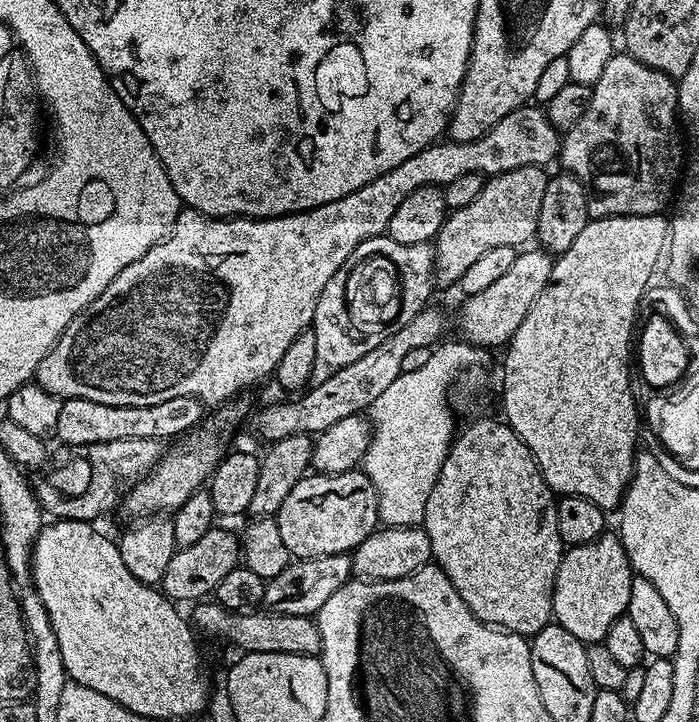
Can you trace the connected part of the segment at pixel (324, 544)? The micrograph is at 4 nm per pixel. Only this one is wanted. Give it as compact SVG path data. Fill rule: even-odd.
M362 470L330 474L329 476L323 474L303 476L298 482L298 486L294 486L294 490L290 490L290 495L287 496L286 502L282 502L275 517L286 550L292 557L301 560L326 554L351 553L371 532L376 531L380 519L376 491L370 478Z

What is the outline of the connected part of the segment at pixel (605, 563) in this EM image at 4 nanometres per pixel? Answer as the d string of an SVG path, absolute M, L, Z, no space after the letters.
M605 534L592 542L571 545L560 557L552 591L552 620L570 630L585 646L601 643L606 630L628 611L633 575L619 535Z

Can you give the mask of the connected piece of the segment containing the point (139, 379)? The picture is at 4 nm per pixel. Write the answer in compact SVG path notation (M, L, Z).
M525 106L506 114L506 118L502 118L502 122L495 124L480 140L472 140L468 144L437 142L431 144L426 150L418 150L414 158L406 158L402 166L394 166L394 170L386 170L378 178L374 178L374 182L354 190L354 194L346 194L346 198L326 202L322 206L305 212L291 212L288 216L263 218L217 218L185 207L178 214L175 228L160 243L146 250L146 254L142 254L138 262L130 262L130 266L126 266L126 270L122 270L122 274L118 274L118 278L114 278L114 282L110 282L110 286L106 286L106 290L102 290L102 294L98 294L94 302L90 302L90 306L83 308L72 319L70 326L66 326L66 330L58 338L56 345L48 351L46 358L42 358L34 377L35 383L42 385L50 394L64 400L82 398L90 402L102 402L106 406L158 406L158 402L170 402L170 398L179 396L192 396L205 406L223 406L229 403L236 398L232 396L238 395L243 388L250 387L255 380L264 380L267 376L269 379L275 373L282 354L286 354L286 350L290 347L290 342L294 342L298 334L309 331L314 318L314 310L318 306L318 298L322 290L326 290L326 282L330 282L330 278L338 274L342 262L346 262L346 258L350 258L350 254L358 250L362 242L387 233L390 218L394 218L394 210L398 210L398 205L402 203L402 198L406 198L406 194L410 194L415 188L431 188L449 184L454 182L454 178L462 178L462 174L471 172L478 172L487 178L510 170L518 170L527 164L548 166L551 160L555 161L560 155L561 133L557 132L556 127L548 121L548 113L543 107L532 107Z

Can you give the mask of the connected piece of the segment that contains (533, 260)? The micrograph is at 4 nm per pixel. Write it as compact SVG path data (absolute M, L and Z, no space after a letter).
M539 246L532 247L517 251L510 270L506 270L506 274L496 279L487 290L482 290L463 301L465 304L460 308L460 332L467 343L477 348L495 350L499 344L500 347L507 345L514 330L522 326L522 318L526 318L530 306L534 306L538 294L542 294L549 278L552 277L554 263L553 253Z

